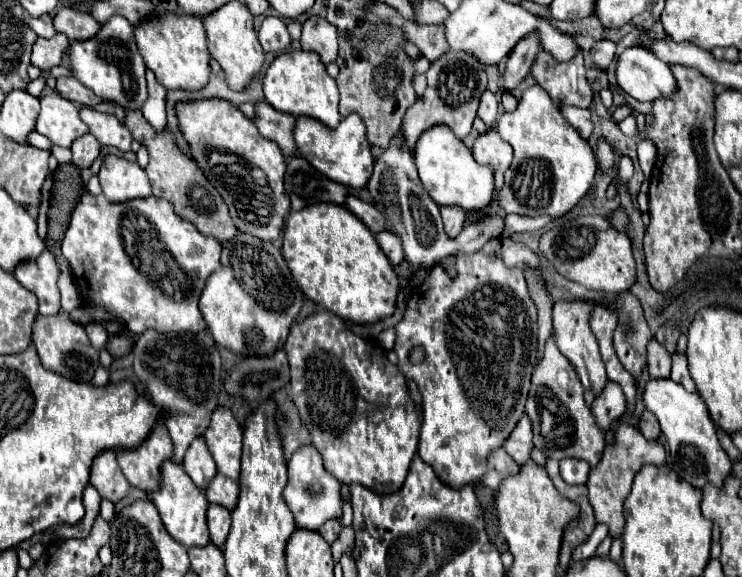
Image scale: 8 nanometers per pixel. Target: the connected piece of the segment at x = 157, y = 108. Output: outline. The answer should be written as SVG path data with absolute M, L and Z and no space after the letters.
M146 70L146 84L148 84L148 98L142 106L144 118L156 128L166 126L166 88L160 88L150 70Z

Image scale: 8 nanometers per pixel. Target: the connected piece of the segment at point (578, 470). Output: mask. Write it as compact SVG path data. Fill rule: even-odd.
M566 458L566 460L560 462L560 472L562 472L562 478L568 484L586 484L590 466L584 460L580 462L580 460L574 460L574 458Z

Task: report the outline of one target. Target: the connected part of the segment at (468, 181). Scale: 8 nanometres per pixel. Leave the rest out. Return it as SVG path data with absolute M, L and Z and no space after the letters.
M438 126L424 132L416 144L414 162L424 188L438 206L458 206L464 212L480 212L492 202L494 174L492 168L480 166L462 140L456 140L448 126Z

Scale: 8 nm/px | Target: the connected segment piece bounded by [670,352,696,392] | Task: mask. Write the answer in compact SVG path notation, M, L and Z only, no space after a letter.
M674 352L672 354L672 376L670 376L674 382L682 384L688 392L694 392L694 380L690 378L690 372L688 372L688 362L686 362L686 356L684 354L678 354Z

